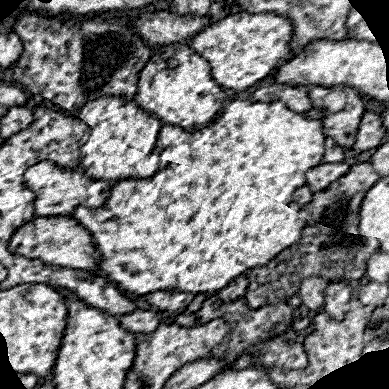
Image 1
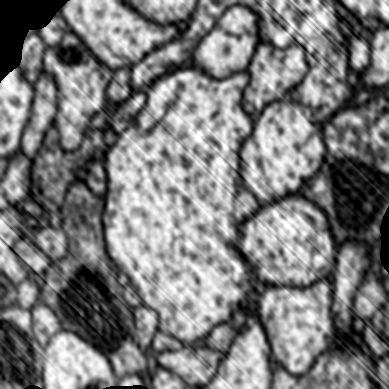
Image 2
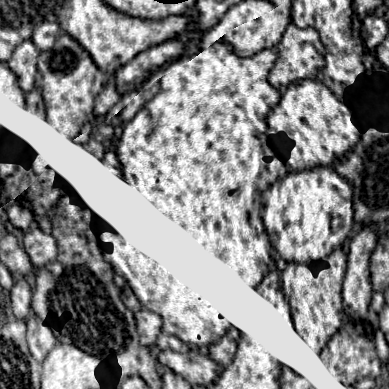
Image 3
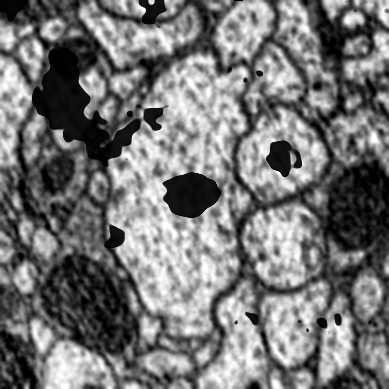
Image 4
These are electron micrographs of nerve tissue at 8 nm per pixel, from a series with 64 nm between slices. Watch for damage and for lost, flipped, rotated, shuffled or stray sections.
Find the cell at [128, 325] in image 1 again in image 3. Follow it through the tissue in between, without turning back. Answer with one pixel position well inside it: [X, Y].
[106, 101]

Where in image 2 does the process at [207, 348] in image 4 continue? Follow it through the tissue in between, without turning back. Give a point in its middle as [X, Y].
[220, 338]

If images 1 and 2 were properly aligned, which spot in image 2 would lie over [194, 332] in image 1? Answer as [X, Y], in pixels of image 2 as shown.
[82, 117]

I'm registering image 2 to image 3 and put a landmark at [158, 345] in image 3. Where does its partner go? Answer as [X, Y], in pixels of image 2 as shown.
[155, 346]

